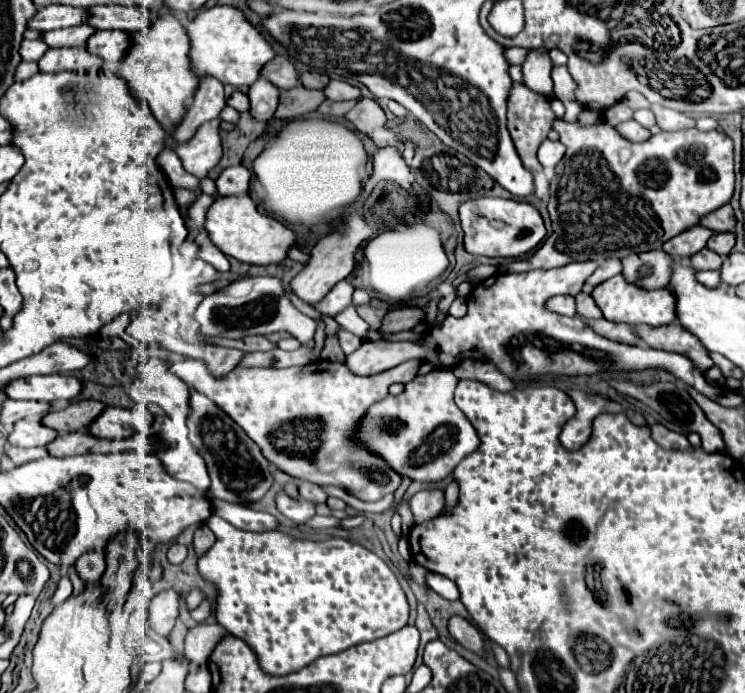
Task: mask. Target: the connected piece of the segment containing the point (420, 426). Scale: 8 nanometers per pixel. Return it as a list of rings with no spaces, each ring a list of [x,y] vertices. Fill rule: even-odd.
[[[441,368],[441,370],[431,370],[429,374],[421,374],[413,382],[405,384],[403,394],[399,394],[399,396],[389,394],[385,400],[381,400],[369,408],[367,416],[363,418],[363,422],[359,426],[359,438],[365,444],[369,444],[369,448],[375,454],[385,458],[391,464],[391,468],[395,472],[399,472],[401,476],[409,476],[411,480],[419,480],[419,482],[443,480],[455,470],[455,466],[467,454],[471,454],[479,446],[475,428],[465,418],[465,414],[455,406],[453,392],[455,392],[455,374],[451,370]],[[437,428],[439,428],[439,436],[429,436]]]

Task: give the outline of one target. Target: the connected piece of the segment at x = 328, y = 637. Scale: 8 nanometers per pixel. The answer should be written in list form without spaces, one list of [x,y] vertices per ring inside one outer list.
[[[215,514],[209,516],[207,526],[213,526],[217,540],[213,548],[199,556],[199,572],[219,588],[215,608],[217,622],[233,636],[251,644],[267,674],[291,674],[319,656],[335,654],[361,642],[397,632],[409,620],[407,596],[395,572],[385,560],[359,544],[351,544],[343,538],[329,538],[325,542],[297,540],[275,530],[245,532]]]

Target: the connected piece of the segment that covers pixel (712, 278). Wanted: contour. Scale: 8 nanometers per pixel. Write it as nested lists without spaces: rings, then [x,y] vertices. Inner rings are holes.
[[[707,270],[707,272],[697,272],[697,278],[699,278],[699,282],[705,286],[711,286],[711,288],[715,288],[715,286],[721,286],[721,278],[719,278],[719,272],[715,270],[715,272],[711,272],[711,270]]]

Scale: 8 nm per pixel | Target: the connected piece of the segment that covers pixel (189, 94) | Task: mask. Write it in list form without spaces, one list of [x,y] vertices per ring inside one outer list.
[[[167,14],[155,18],[147,32],[131,34],[131,38],[133,46],[119,68],[119,76],[127,80],[129,88],[141,102],[147,102],[151,106],[157,122],[167,132],[173,132],[187,116],[187,110],[199,88],[199,78],[195,76],[195,72],[191,72],[191,44],[187,32],[175,16]]]

